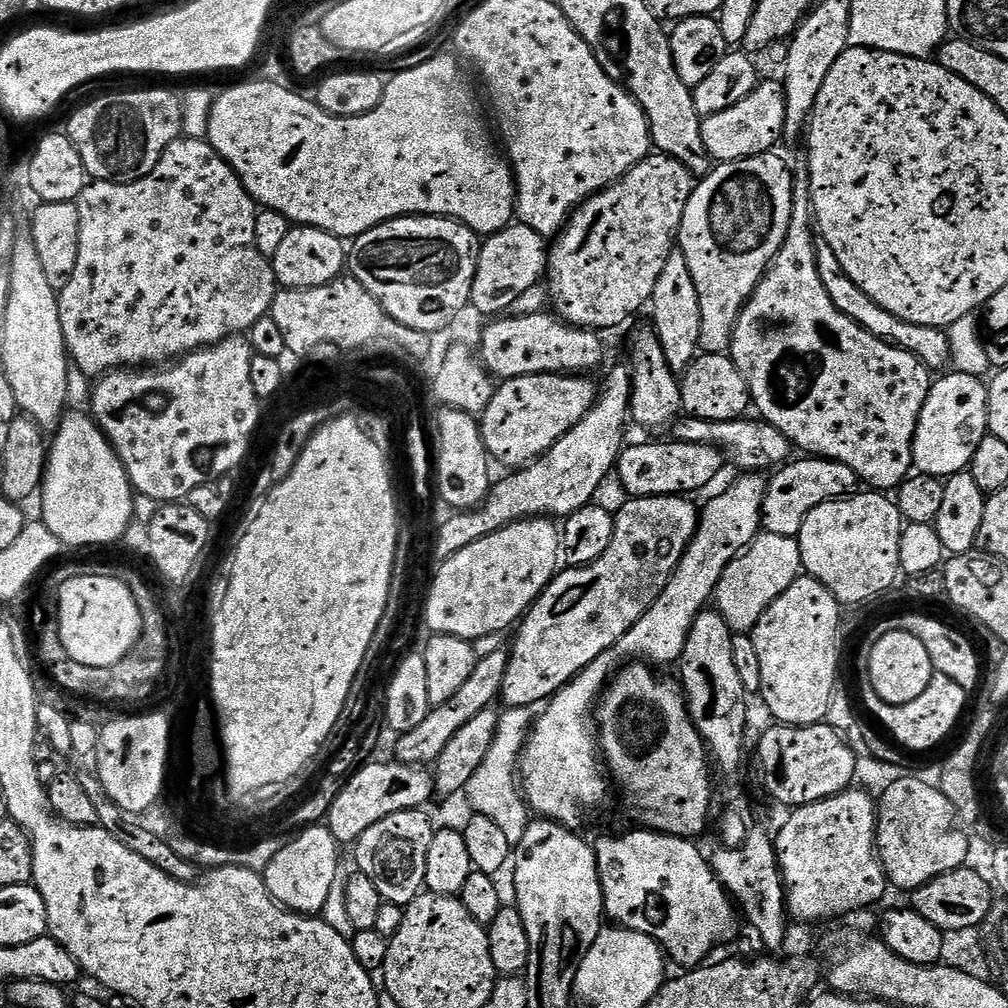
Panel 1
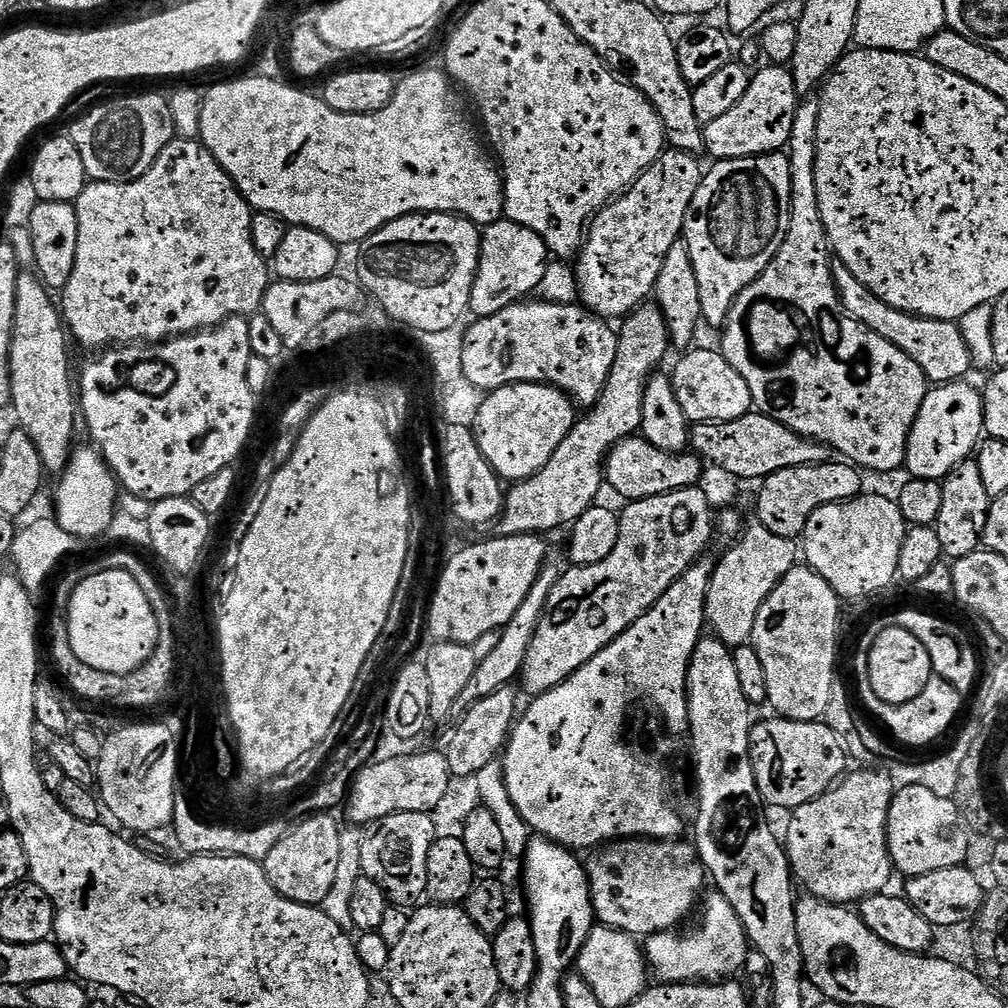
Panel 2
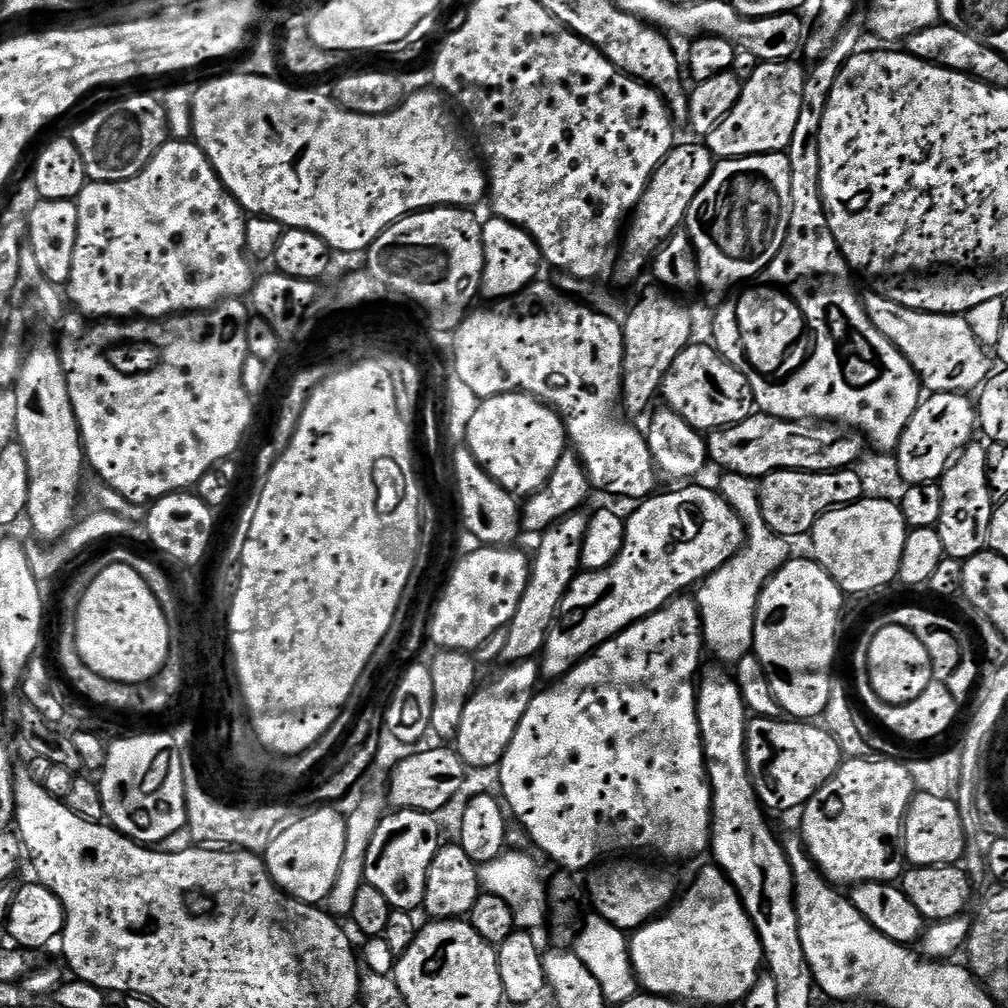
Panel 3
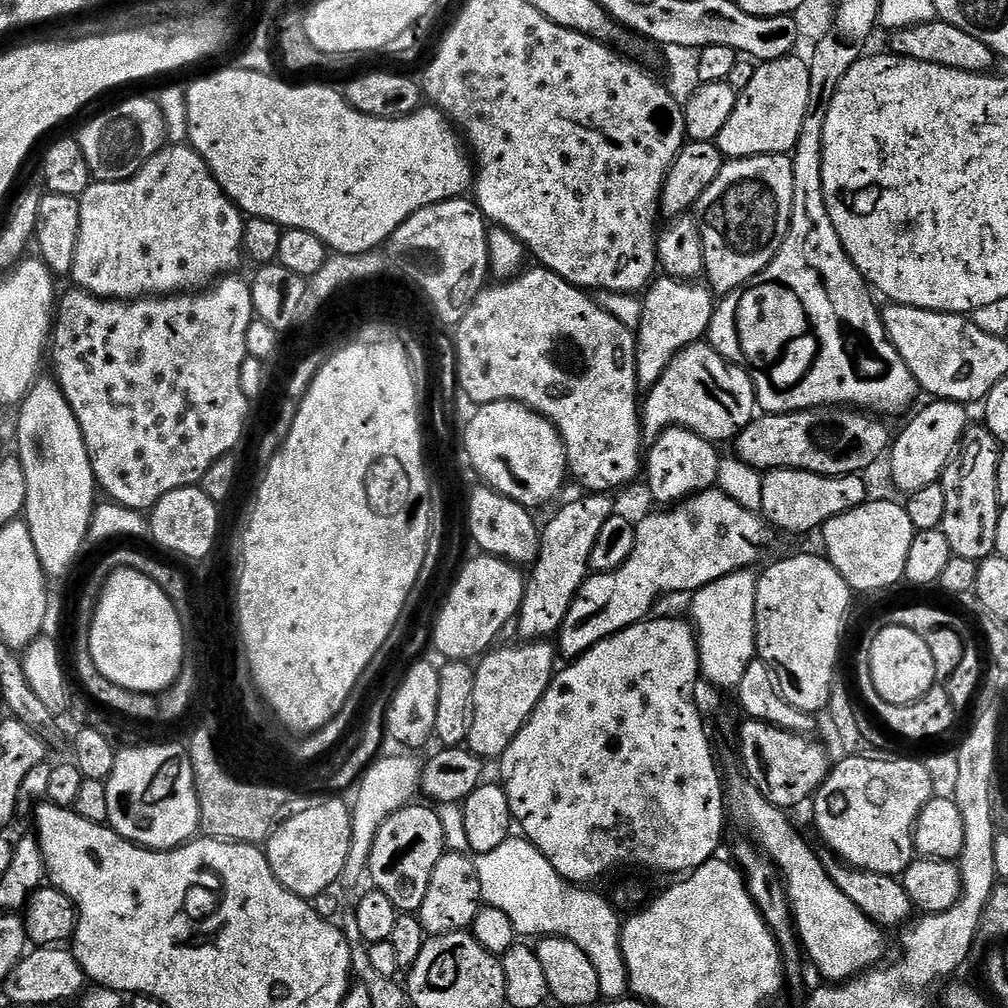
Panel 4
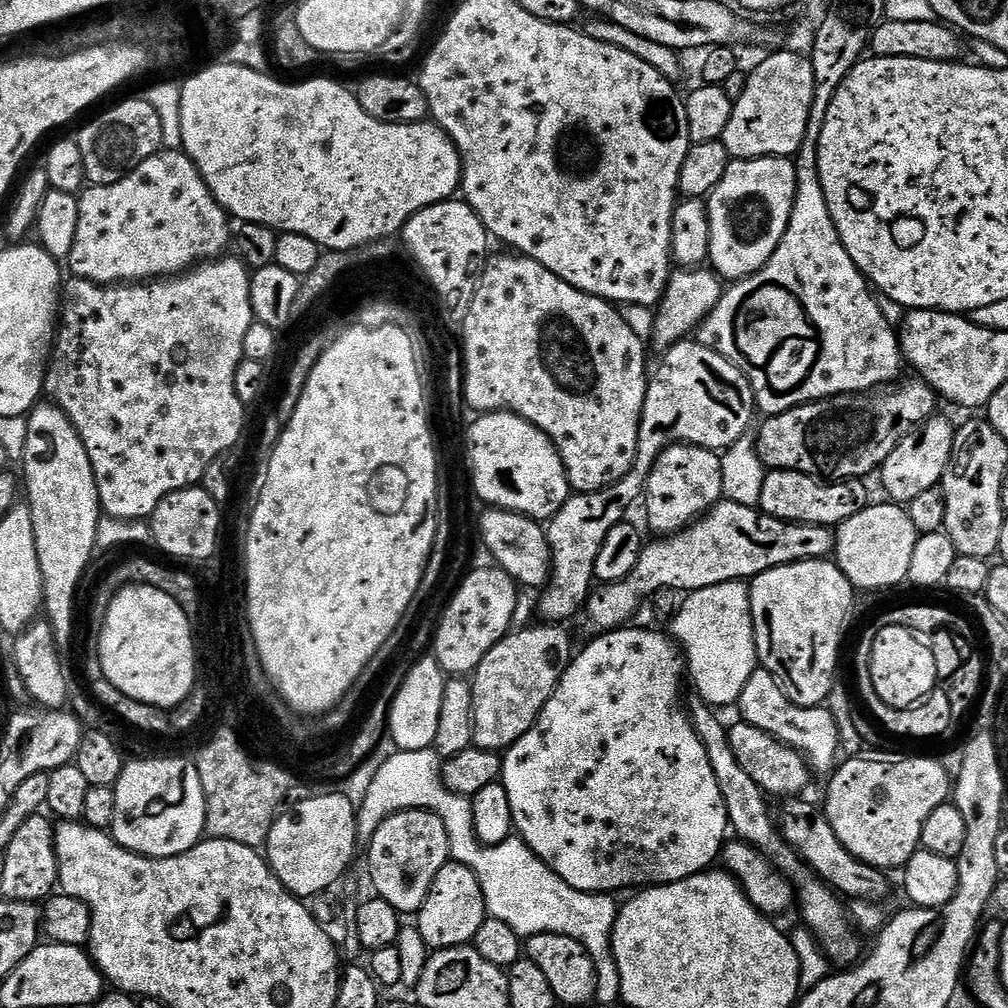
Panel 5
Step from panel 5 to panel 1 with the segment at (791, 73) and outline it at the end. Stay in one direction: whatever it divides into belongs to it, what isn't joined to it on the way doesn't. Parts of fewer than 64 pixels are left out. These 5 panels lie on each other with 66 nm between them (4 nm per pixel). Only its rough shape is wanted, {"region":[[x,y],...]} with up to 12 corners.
{"region":[[757,83],[703,117],[716,162],[771,153],[784,136],[785,85]]}

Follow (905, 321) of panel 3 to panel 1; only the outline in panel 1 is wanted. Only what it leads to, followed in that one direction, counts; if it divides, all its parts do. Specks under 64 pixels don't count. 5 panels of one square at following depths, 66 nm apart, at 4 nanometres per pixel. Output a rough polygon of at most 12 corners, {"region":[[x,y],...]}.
{"region":[[836,256],[816,265],[834,306],[929,370],[952,364],[945,329],[882,310]]}

